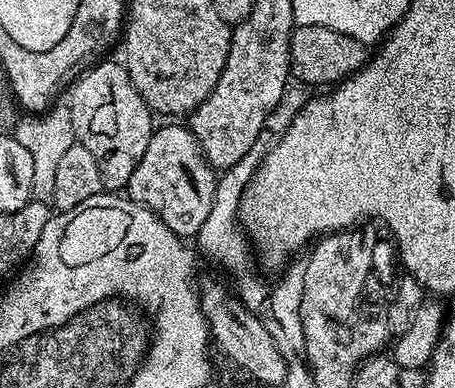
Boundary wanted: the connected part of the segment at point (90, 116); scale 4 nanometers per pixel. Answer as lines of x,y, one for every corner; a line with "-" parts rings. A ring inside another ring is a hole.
99,61
93,64
69,85
68,96
70,95
70,100
68,100
68,106
76,143
84,146
88,153
95,158
103,188
107,192
118,193
125,188
126,182
132,177
132,169
136,169
140,157
144,157
144,149
148,149
148,141
154,136
156,122
154,123
155,116
150,108
146,106
140,93
132,85
125,66
121,62
106,62

